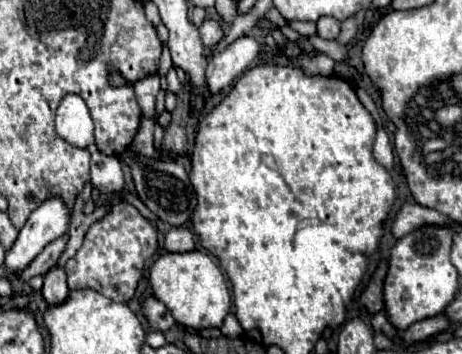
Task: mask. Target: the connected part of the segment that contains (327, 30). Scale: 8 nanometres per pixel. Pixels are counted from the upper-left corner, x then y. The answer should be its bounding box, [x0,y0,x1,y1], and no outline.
[317,17,339,39]

